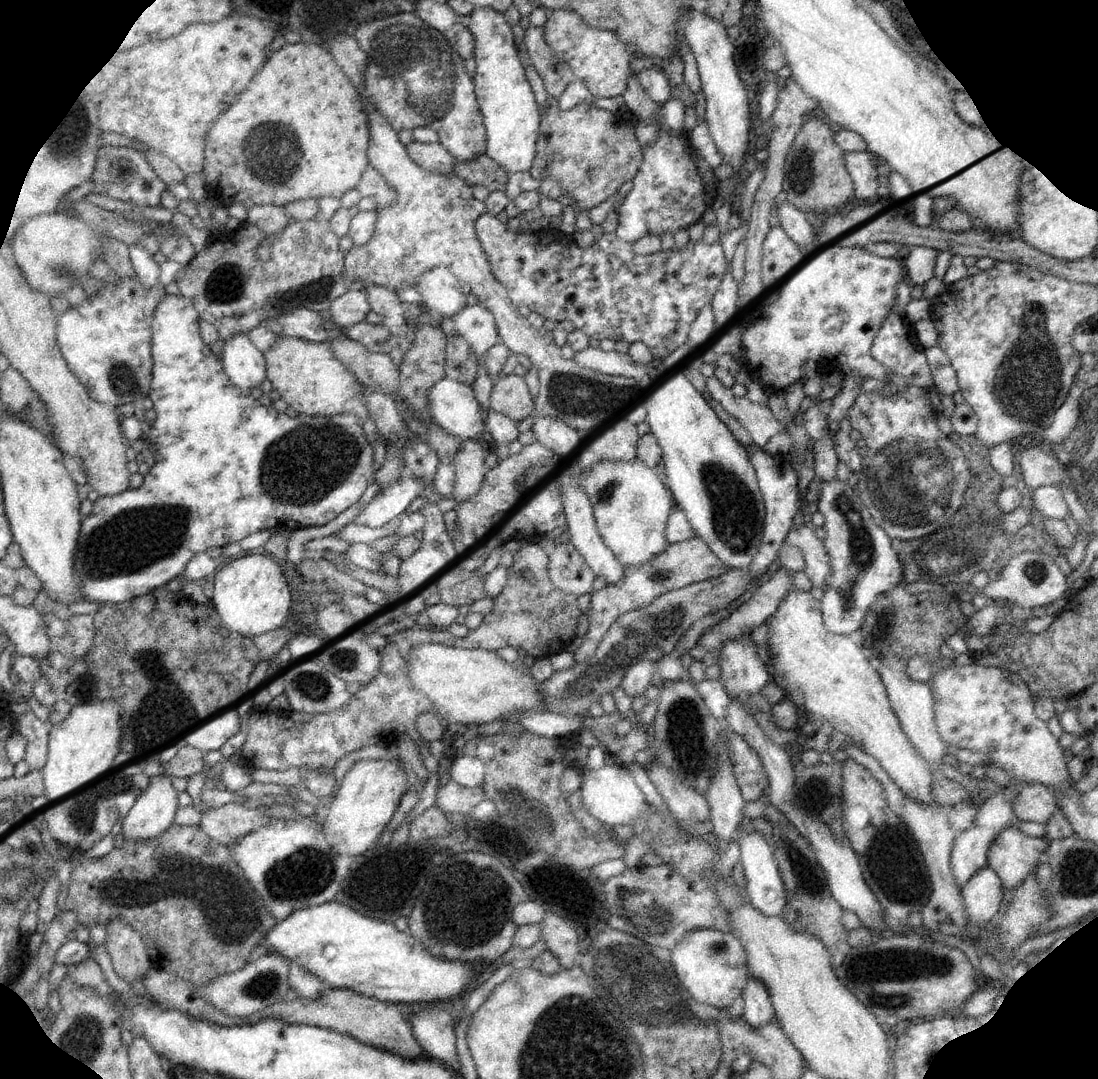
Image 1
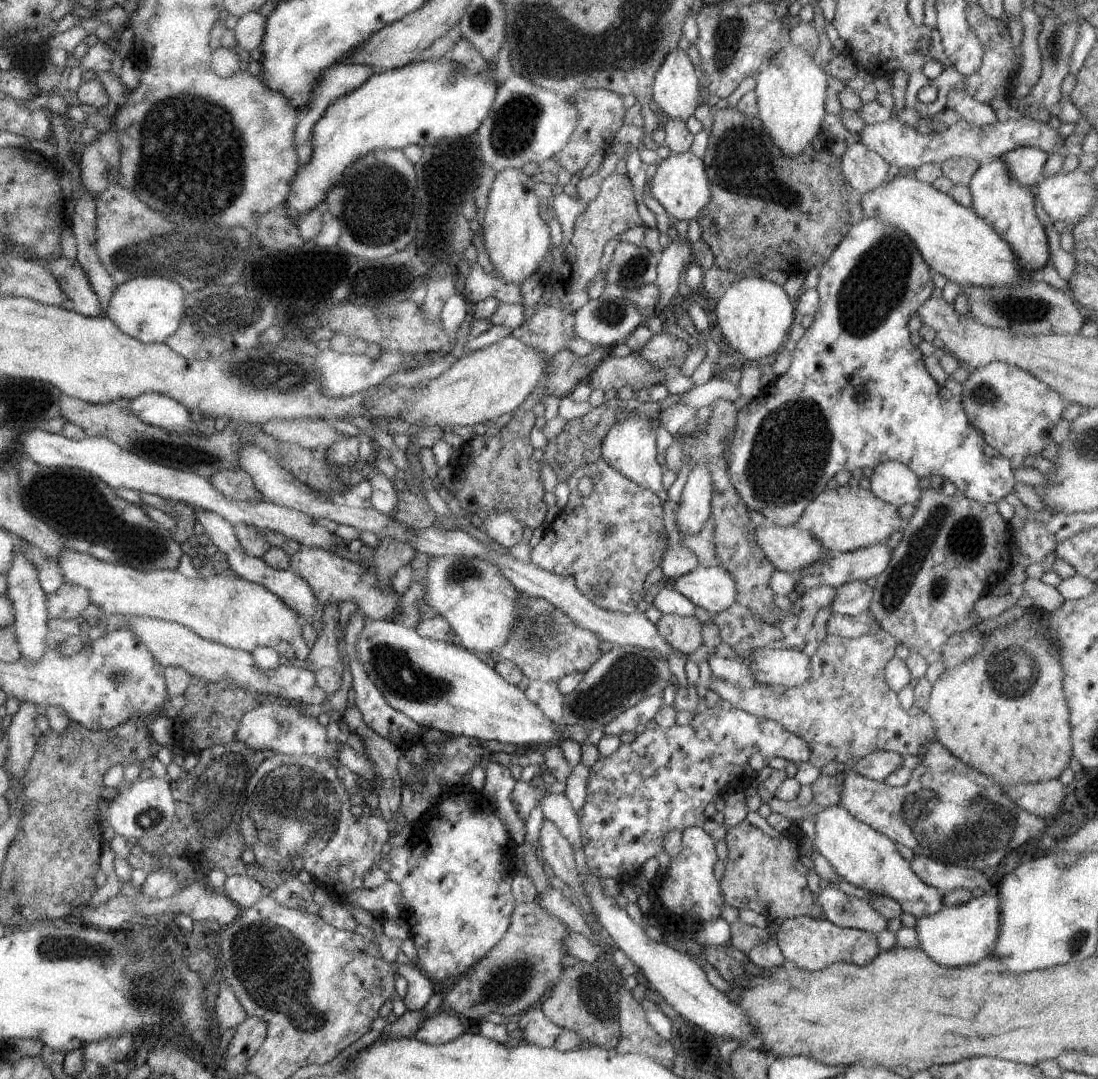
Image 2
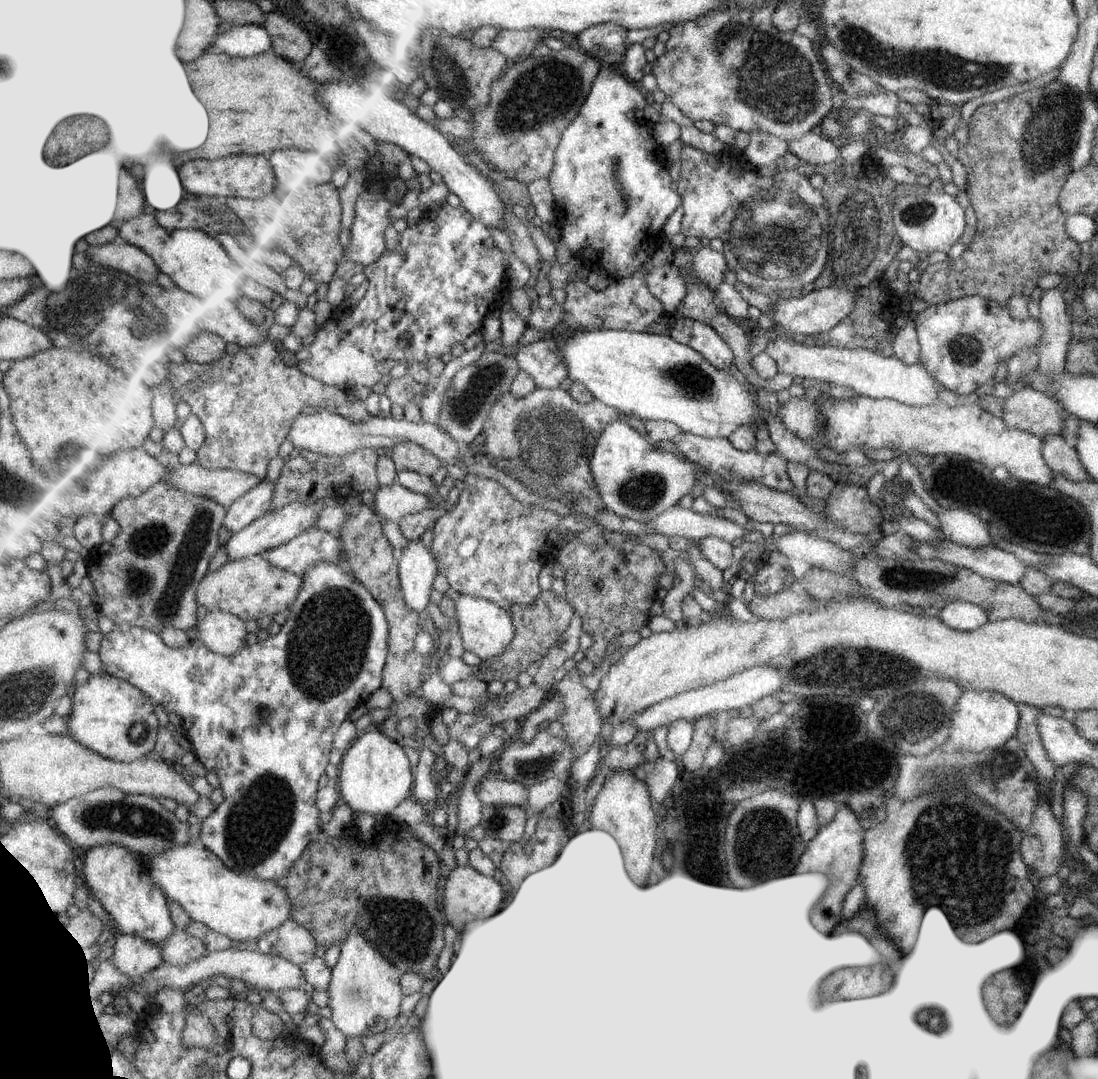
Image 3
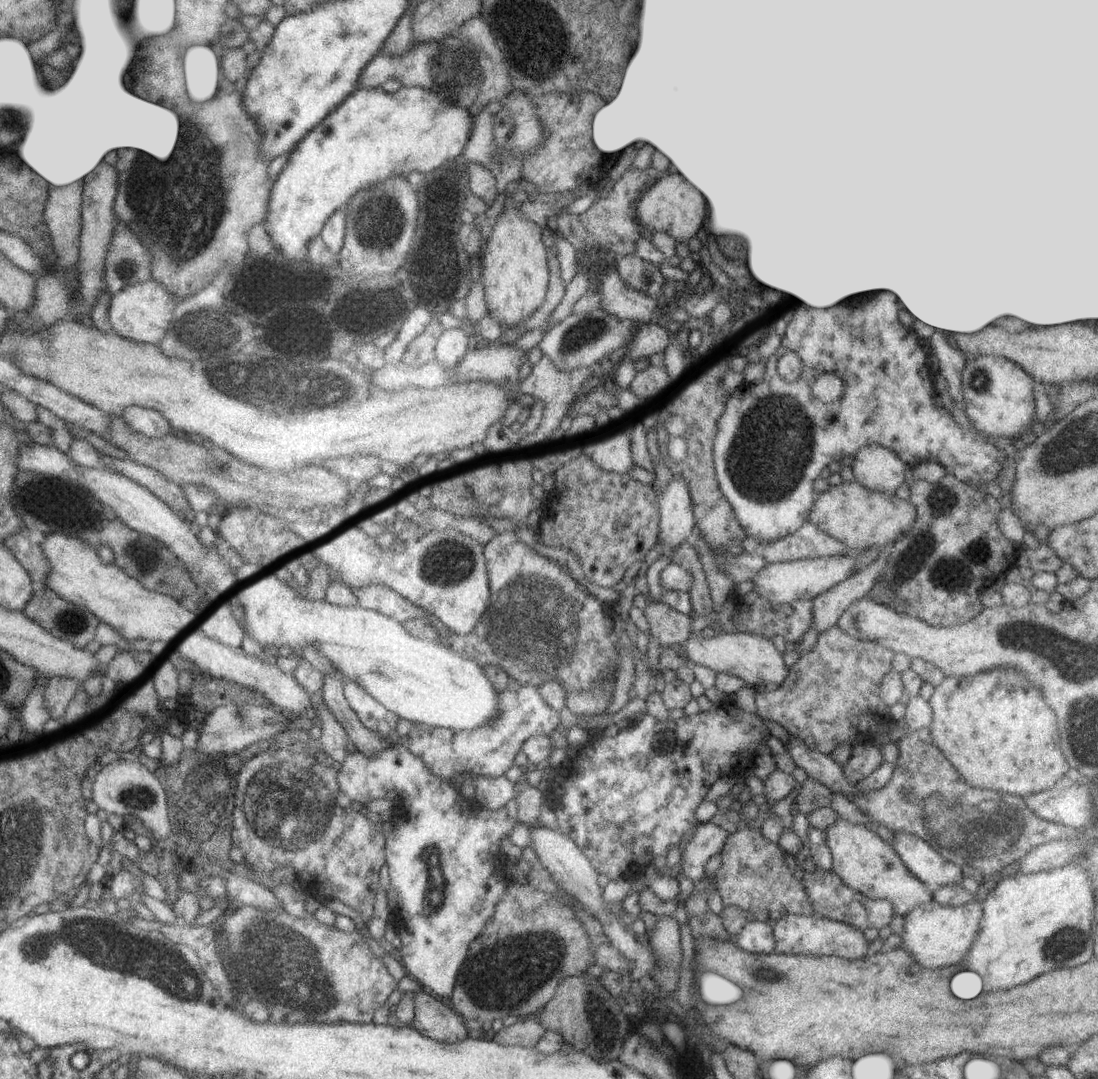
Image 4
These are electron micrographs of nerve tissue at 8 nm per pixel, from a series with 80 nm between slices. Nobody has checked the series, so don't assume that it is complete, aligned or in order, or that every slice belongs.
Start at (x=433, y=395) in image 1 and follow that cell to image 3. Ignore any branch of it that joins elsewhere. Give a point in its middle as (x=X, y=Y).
(x=392, y=503)

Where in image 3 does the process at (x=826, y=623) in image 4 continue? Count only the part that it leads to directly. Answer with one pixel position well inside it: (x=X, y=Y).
(x=240, y=513)

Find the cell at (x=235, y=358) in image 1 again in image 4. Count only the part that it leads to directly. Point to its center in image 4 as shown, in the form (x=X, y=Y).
(x=877, y=468)

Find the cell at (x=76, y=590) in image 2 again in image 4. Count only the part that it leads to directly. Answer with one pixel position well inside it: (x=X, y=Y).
(x=75, y=624)

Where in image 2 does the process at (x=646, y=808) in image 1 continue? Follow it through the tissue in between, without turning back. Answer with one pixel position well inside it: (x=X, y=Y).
(x=343, y=375)

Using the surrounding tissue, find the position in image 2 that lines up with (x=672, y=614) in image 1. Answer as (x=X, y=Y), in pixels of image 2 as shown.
(x=395, y=556)

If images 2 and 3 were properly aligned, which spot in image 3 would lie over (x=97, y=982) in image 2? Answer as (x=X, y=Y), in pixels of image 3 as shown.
(x=951, y=43)

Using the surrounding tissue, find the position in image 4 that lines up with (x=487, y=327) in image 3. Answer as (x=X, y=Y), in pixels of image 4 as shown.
(x=586, y=745)

